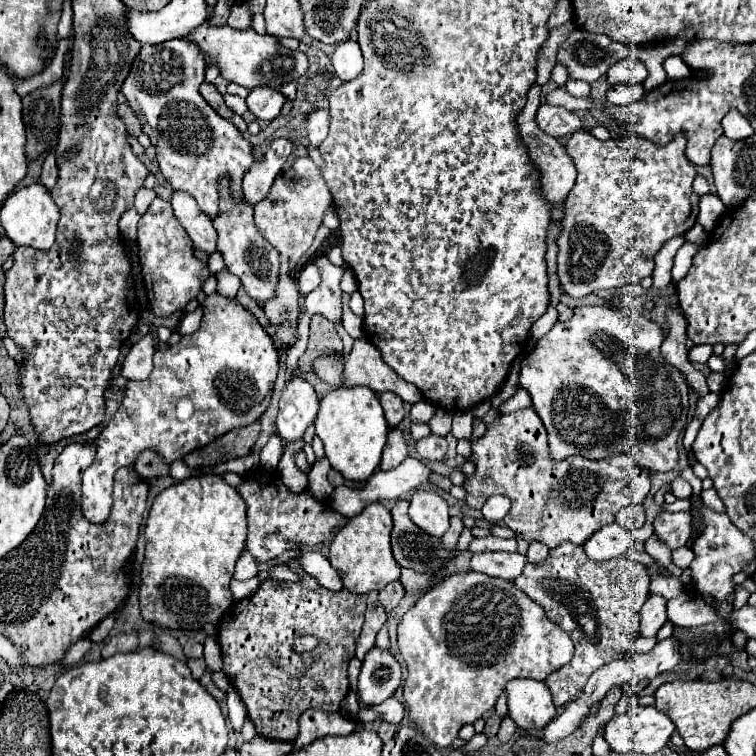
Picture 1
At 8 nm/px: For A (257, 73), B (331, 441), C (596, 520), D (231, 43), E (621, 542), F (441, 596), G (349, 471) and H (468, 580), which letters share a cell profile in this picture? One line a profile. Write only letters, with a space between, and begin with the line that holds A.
A D
B G
C
E
F H

